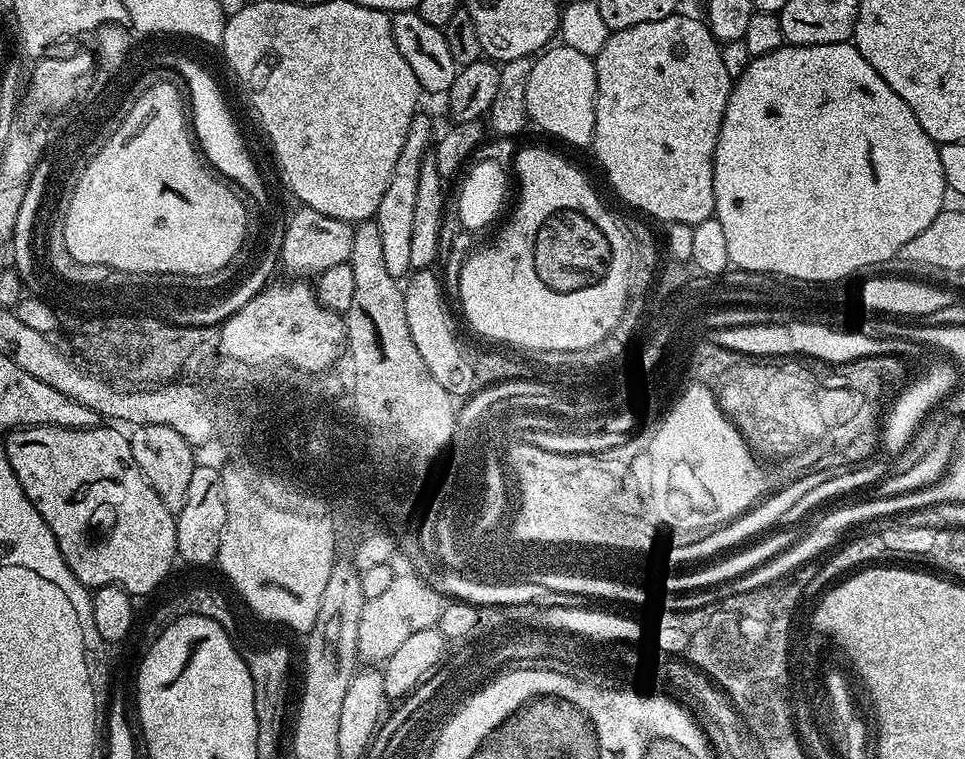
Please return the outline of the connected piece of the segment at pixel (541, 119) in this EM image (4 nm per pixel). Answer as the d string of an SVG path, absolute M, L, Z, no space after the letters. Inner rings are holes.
M552 46L537 55L530 70L530 82L526 82L526 110L529 121L542 131L568 144L591 145L596 121L596 65L593 57L565 46Z

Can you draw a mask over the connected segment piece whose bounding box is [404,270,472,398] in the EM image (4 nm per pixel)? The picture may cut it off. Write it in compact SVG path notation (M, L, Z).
M416 270L407 277L404 288L406 323L410 325L410 338L414 338L418 354L422 354L430 374L438 378L442 390L450 390L450 394L457 398L467 398L471 395L468 387L472 384L472 372L464 362L462 340L456 337L456 328L449 319L449 301L441 277L434 273L432 270Z

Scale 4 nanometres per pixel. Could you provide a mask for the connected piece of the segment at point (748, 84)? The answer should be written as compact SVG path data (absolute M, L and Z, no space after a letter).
M785 43L783 48L774 50L765 56L752 58L745 66L745 72L734 80L732 93L726 102L726 114L716 143L716 153L712 159L712 177L714 178L714 198L716 211L714 219L722 222L722 231L726 233L726 247L732 248L732 258L740 260L747 268L780 268L791 276L840 276L849 277L859 272L860 264L876 260L882 266L888 259L899 257L902 246L910 238L918 238L934 218L945 207L944 192L946 185L942 174L942 158L936 141L922 130L914 110L901 98L862 58L855 43L823 44L822 46L798 46Z

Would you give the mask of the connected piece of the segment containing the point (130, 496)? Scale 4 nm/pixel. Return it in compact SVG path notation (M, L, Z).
M100 427L17 428L3 437L2 447L26 498L30 498L34 510L50 526L66 566L70 566L80 583L89 590L113 584L139 598L154 591L167 578L172 563L177 563L176 517L158 498L150 482L146 482L142 470L138 470L131 439L116 429L119 427Z

